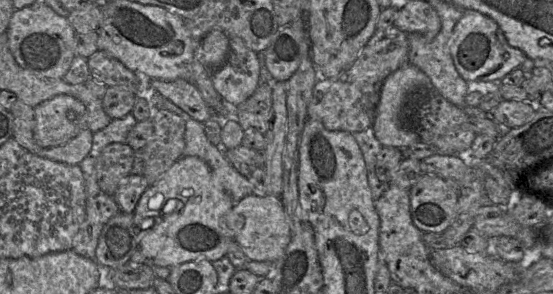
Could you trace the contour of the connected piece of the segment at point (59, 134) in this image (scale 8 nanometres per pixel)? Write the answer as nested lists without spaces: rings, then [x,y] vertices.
[[[60,94],[34,108],[34,139],[43,148],[60,146],[87,128],[87,110],[77,98]]]

